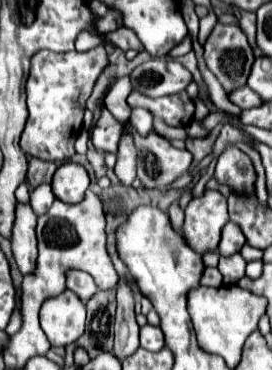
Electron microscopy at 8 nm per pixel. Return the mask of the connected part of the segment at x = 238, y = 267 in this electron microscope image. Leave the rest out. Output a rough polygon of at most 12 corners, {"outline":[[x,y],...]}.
{"outline":[[239,253],[219,259],[223,283],[239,281],[247,263]]}

